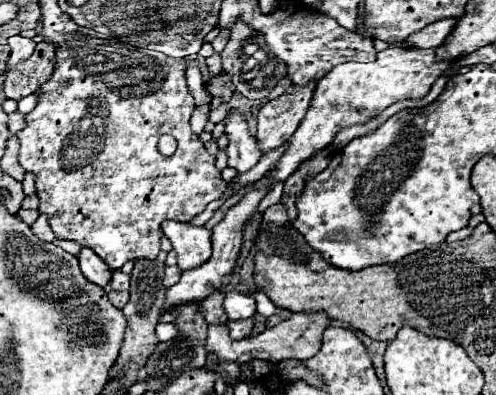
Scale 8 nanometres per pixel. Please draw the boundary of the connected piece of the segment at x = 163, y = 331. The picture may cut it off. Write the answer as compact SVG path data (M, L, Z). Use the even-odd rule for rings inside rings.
M160 322L160 324L156 326L156 336L158 336L158 340L160 340L160 342L172 340L172 338L176 338L176 336L178 336L178 328L176 328L176 324Z

